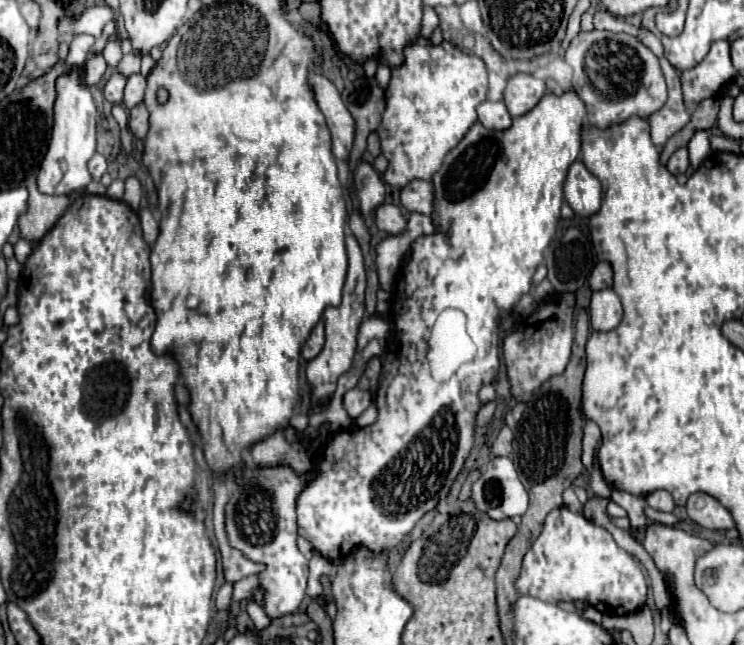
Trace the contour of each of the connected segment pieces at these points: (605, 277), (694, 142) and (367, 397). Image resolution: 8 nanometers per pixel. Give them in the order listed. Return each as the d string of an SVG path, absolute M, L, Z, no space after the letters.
M598 262L598 266L590 274L590 288L592 290L604 290L612 288L614 284L614 272L608 262Z
M708 130L696 132L688 142L688 152L690 152L690 164L698 168L704 162L704 158L710 154L710 132Z
M352 388L344 394L344 408L350 418L358 418L372 404L372 394L360 388Z

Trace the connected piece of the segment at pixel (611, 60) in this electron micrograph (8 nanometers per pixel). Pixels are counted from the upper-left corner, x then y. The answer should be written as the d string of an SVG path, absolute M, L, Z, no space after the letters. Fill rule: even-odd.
M598 30L580 32L570 42L564 58L574 70L572 88L584 100L588 110L586 124L592 128L606 130L614 124L626 122L630 116L638 116L646 120L666 104L666 82L664 82L658 58L630 34L614 34L614 32L598 32Z

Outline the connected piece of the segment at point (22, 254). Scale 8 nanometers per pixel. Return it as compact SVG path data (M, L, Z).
M20 238L20 240L14 244L14 254L16 254L16 260L18 260L20 264L26 262L26 258L30 256L30 252L32 252L32 246L30 246L26 240Z

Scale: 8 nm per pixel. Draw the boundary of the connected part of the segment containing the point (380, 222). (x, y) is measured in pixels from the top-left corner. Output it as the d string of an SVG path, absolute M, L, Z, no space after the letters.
M382 204L376 210L376 226L388 234L400 234L406 228L406 216L402 208L394 204Z

